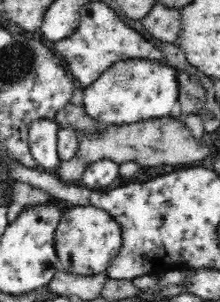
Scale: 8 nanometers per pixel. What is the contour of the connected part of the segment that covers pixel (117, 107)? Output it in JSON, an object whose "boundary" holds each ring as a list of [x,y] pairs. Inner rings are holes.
{"boundary":[[[122,59],[112,63],[96,81],[82,90],[86,113],[99,122],[114,125],[164,117],[172,113],[174,103],[179,100],[176,69],[164,60]]]}

